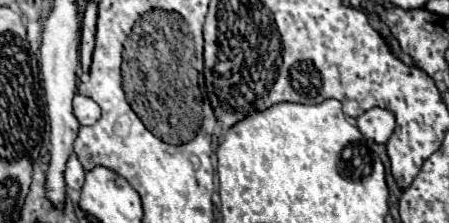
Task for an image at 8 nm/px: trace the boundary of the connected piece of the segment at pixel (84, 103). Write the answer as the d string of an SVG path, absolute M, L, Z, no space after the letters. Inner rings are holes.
M79 93L73 99L73 111L81 125L95 125L101 119L101 107L93 99Z

